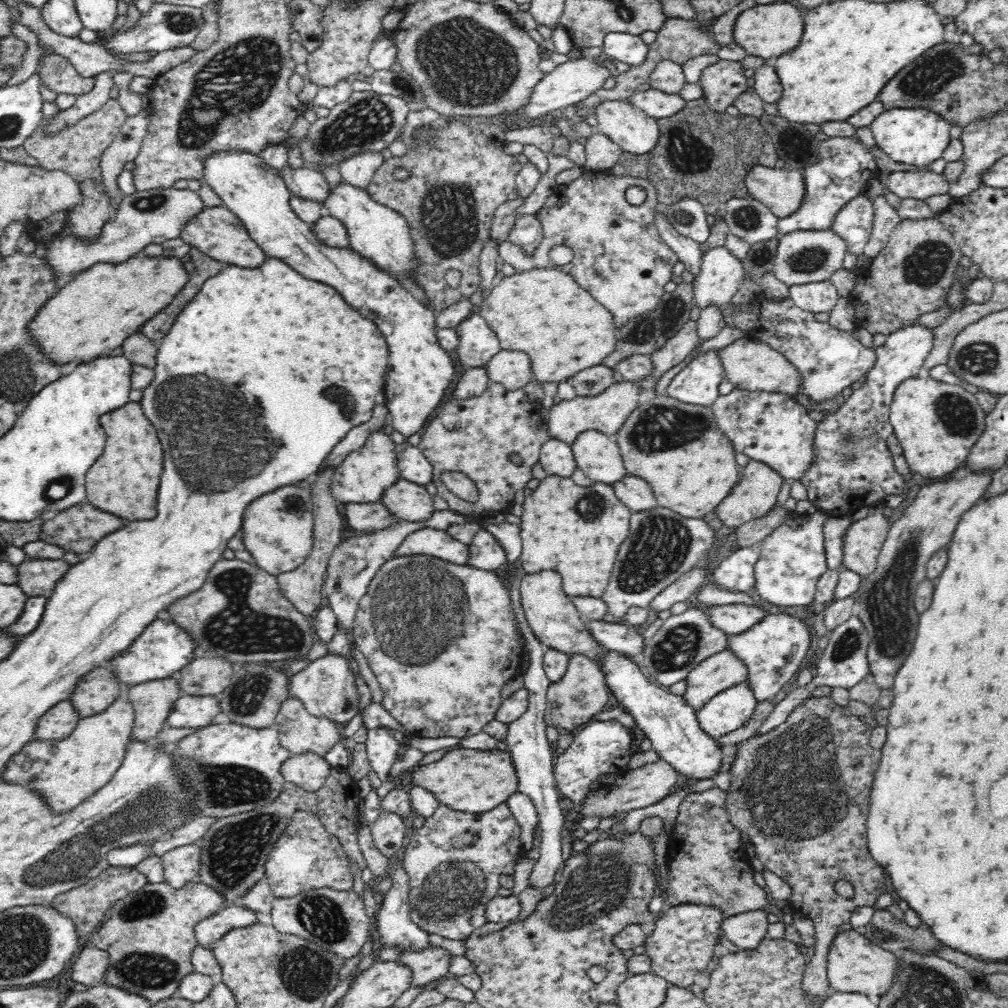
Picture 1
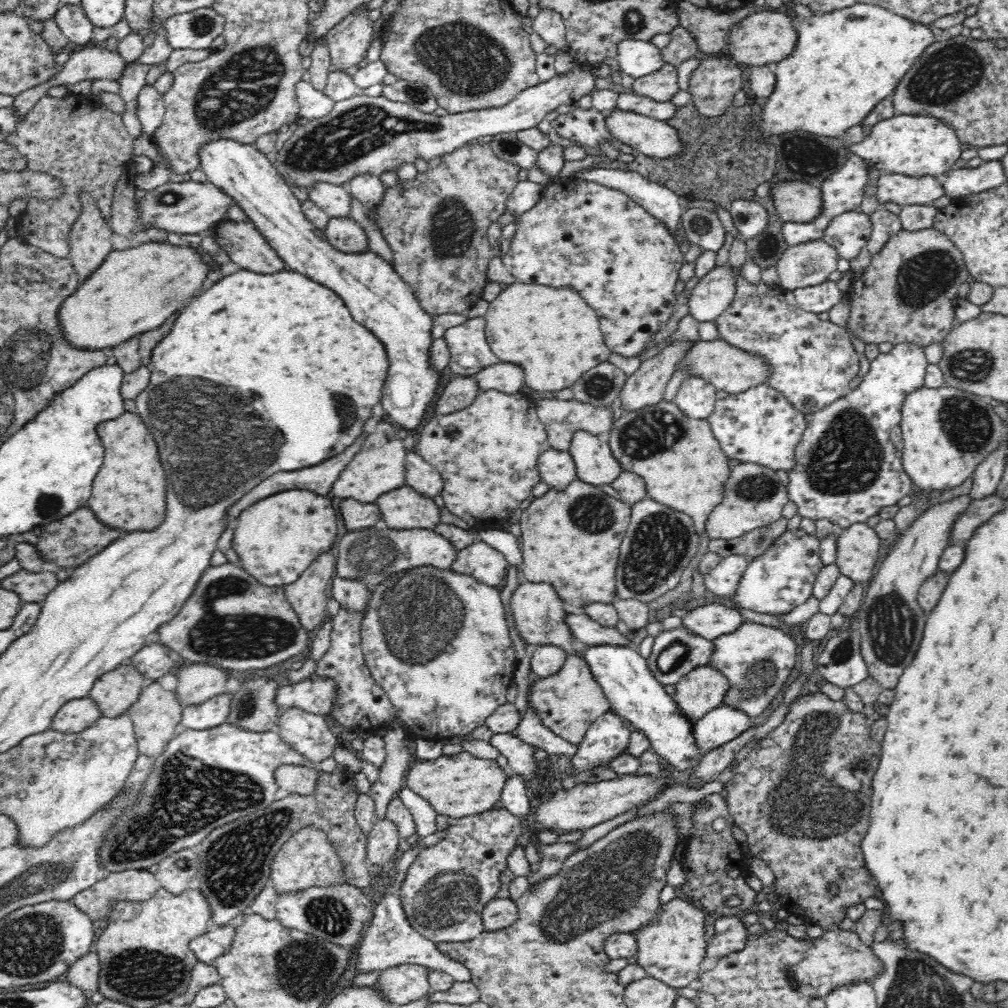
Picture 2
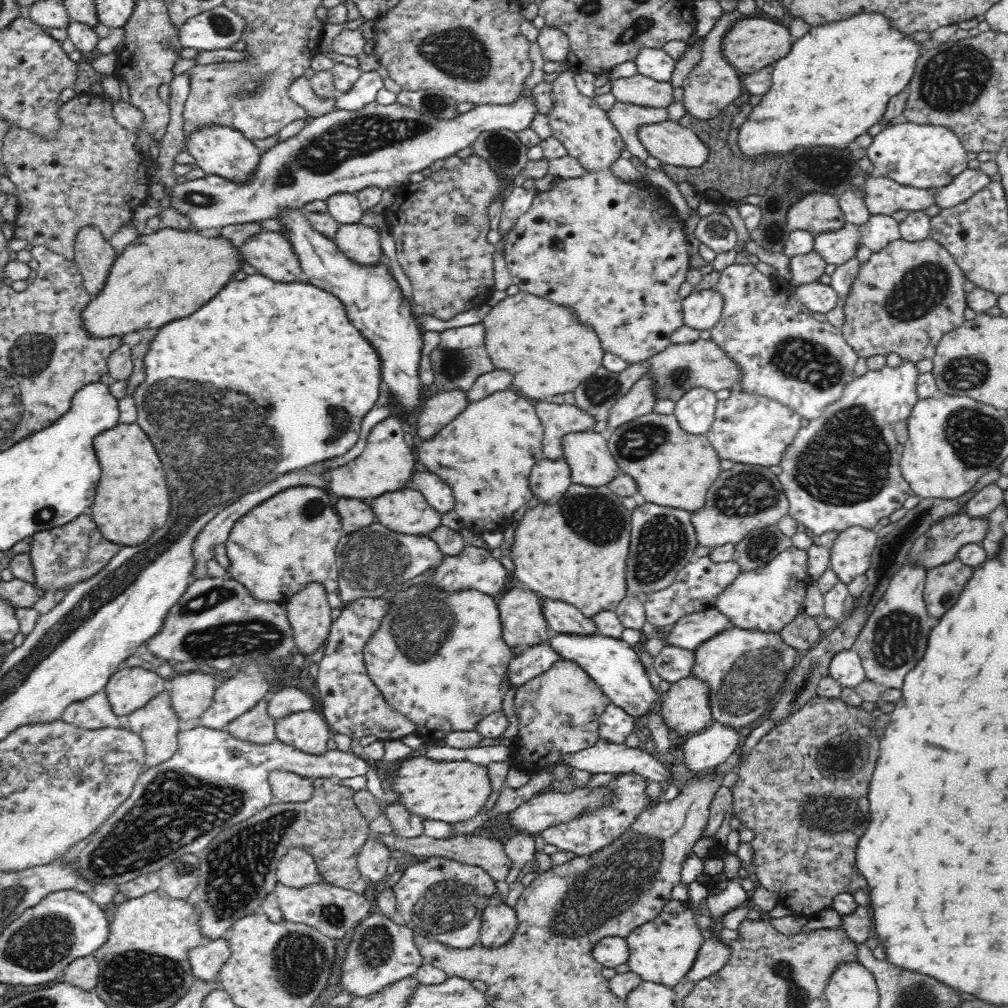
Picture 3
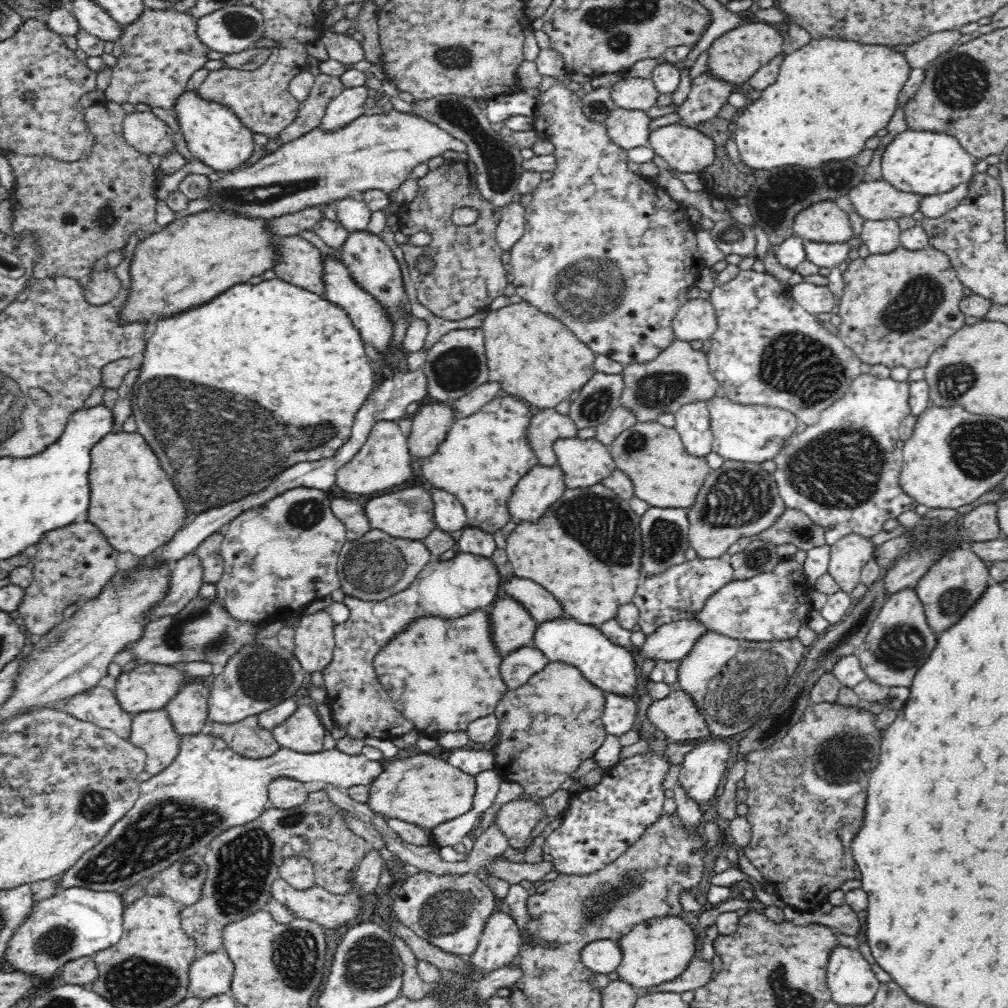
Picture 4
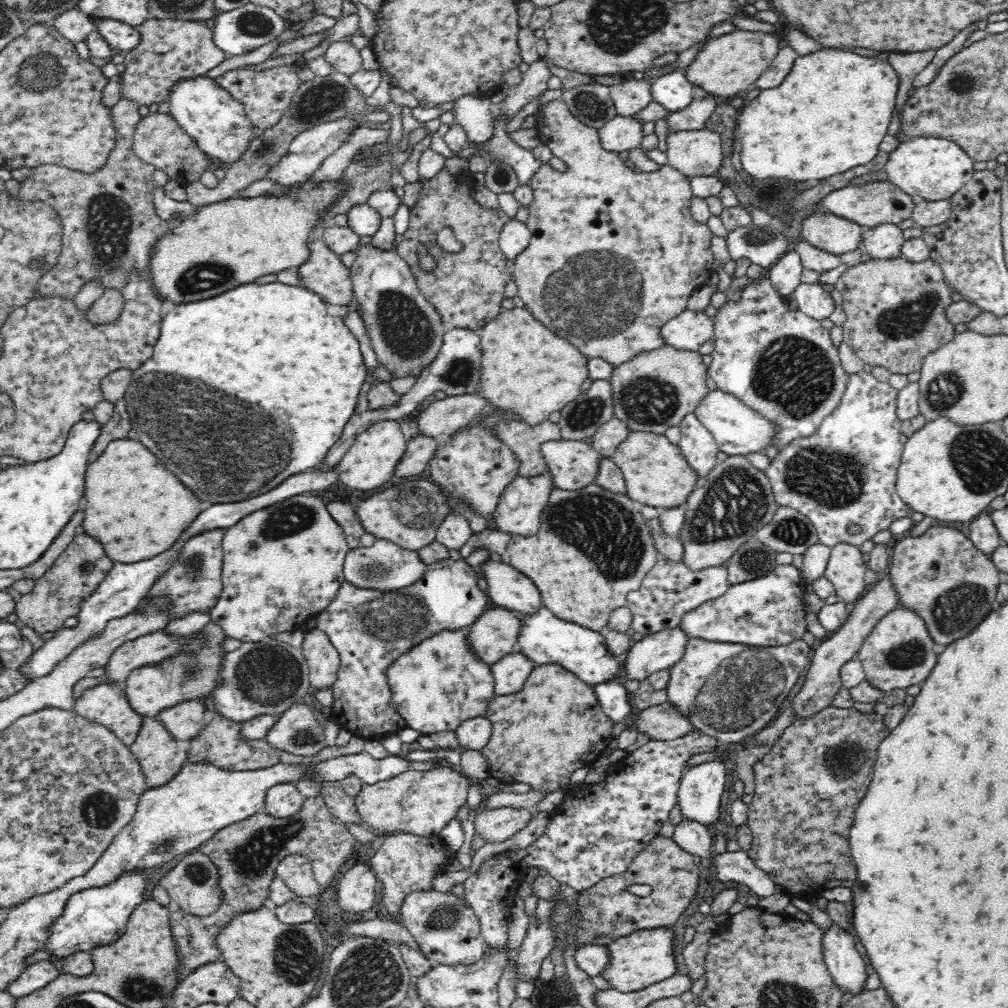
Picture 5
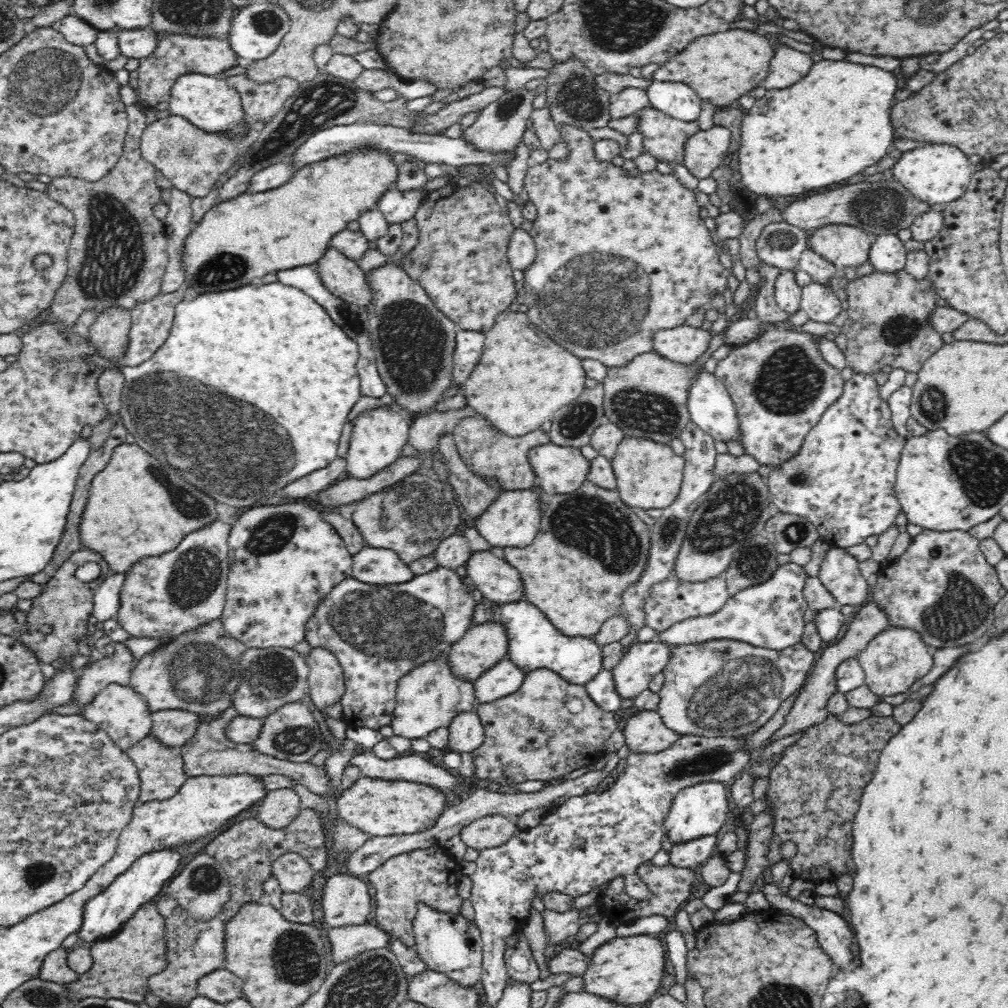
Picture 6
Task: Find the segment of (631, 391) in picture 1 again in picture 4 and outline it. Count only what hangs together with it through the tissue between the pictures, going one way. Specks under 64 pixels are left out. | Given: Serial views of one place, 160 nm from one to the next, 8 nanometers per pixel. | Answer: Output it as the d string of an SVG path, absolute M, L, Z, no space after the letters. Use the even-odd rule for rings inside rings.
M553 408L534 411L526 426L526 441L534 451L538 465L543 467L554 467L557 464L552 450L555 440L576 436L574 421Z

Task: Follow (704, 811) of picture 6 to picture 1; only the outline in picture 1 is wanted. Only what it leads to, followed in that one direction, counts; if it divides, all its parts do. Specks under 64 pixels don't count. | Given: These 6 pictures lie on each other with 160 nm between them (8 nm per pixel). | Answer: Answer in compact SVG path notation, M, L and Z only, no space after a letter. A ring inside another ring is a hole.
M745 681L712 697L696 714L702 731L718 740L722 735L744 726L756 706L754 694Z

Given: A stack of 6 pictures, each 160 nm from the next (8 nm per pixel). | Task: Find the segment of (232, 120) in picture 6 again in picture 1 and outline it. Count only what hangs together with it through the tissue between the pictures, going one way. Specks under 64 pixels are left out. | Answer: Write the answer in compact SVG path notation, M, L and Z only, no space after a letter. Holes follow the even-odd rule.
M220 150L208 156L204 162L203 178L218 196L224 201L224 206L232 211L237 218L244 223L249 235L256 244L270 258L280 259L296 269L300 275L310 280L324 282L332 288L336 288L344 300L356 308L362 316L368 316L380 330L390 350L390 366L386 370L386 386L384 386L384 406L390 414L390 422L393 422L395 430L405 437L416 434L420 428L424 428L426 420L436 412L436 408L442 404L454 376L454 362L438 343L437 326L435 325L436 311L416 301L408 290L393 274L382 270L371 260L364 258L351 248L332 248L325 245L316 235L312 227L300 220L294 209L290 207L290 200L294 196L286 186L280 170L268 165L259 154L252 154L245 150Z

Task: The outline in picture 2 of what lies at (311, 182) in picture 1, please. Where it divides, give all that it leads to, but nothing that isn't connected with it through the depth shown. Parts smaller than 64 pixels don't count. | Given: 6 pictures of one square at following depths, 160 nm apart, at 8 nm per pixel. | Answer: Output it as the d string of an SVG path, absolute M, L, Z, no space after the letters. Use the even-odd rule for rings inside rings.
M316 183L309 188L309 198L331 218L346 218L350 216L352 196L346 186L330 183Z

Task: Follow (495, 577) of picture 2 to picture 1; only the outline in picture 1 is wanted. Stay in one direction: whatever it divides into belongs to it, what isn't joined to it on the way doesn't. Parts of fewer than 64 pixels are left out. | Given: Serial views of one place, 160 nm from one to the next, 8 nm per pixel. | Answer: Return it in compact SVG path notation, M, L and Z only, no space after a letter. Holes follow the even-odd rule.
M480 530L469 545L468 566L494 572L507 564L505 550L488 531Z

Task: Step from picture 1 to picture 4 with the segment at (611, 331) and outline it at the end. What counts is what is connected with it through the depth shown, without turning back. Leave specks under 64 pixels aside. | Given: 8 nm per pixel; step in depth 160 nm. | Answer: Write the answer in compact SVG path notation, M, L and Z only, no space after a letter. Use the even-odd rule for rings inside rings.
M526 301L488 311L481 326L488 365L487 382L500 383L510 397L522 400L534 411L570 401L572 391L581 389L594 370L596 354L574 336L556 317Z

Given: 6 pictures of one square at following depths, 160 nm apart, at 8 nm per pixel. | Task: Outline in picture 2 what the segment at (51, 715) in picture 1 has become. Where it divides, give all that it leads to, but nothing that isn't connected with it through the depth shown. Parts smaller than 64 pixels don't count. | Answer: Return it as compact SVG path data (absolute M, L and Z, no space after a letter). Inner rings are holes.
M92 697L74 699L64 704L56 713L51 728L68 734L79 733L92 726L102 716Z

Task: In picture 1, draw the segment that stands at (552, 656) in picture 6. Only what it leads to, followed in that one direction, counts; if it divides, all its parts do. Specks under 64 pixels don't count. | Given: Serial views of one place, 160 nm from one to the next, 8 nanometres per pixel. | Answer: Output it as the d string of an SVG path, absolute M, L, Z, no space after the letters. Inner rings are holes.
M606 650L596 660L605 674L609 692L614 695L620 708L630 714L634 723L645 734L660 758L672 765L687 778L715 778L722 756L726 753L717 740L704 733L697 714L686 704L683 696L674 696L643 673L638 658L620 652Z

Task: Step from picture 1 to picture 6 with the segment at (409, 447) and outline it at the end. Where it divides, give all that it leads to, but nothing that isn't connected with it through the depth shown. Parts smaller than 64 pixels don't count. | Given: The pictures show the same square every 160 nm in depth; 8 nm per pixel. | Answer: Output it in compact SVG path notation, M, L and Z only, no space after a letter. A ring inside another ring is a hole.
M456 531L453 535L441 541L436 553L433 554L433 558L436 560L438 567L456 572L457 568L468 562L471 554L468 539L466 539L464 533Z

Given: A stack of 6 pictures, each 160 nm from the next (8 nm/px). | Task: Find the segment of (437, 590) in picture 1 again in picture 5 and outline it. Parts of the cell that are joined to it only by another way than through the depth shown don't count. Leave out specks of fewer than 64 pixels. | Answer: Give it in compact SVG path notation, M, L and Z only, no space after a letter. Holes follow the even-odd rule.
M462 628L462 630L436 633L399 656L399 659L388 667L388 683L392 690L395 708L404 719L406 727L418 731L421 735L429 735L444 730L454 731L464 720L476 716L484 717L488 704L497 696L494 691L494 678L490 666L484 664L484 661L478 659L468 649L464 641L468 632L469 628Z

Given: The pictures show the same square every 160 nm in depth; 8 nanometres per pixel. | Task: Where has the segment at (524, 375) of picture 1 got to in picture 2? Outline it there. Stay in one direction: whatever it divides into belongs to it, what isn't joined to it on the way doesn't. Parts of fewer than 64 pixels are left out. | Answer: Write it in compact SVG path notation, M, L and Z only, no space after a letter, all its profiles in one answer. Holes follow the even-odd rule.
M500 360L496 364L480 369L474 377L478 383L478 392L497 390L512 394L524 386L522 367Z

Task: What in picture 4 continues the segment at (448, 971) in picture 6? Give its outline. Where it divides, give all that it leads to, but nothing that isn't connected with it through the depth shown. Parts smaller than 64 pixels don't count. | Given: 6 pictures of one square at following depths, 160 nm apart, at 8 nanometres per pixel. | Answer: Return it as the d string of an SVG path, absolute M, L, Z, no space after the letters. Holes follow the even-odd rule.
M420 871L393 889L392 916L441 951L469 957L476 952L481 932L495 909L494 898L492 890L475 873L454 877Z

